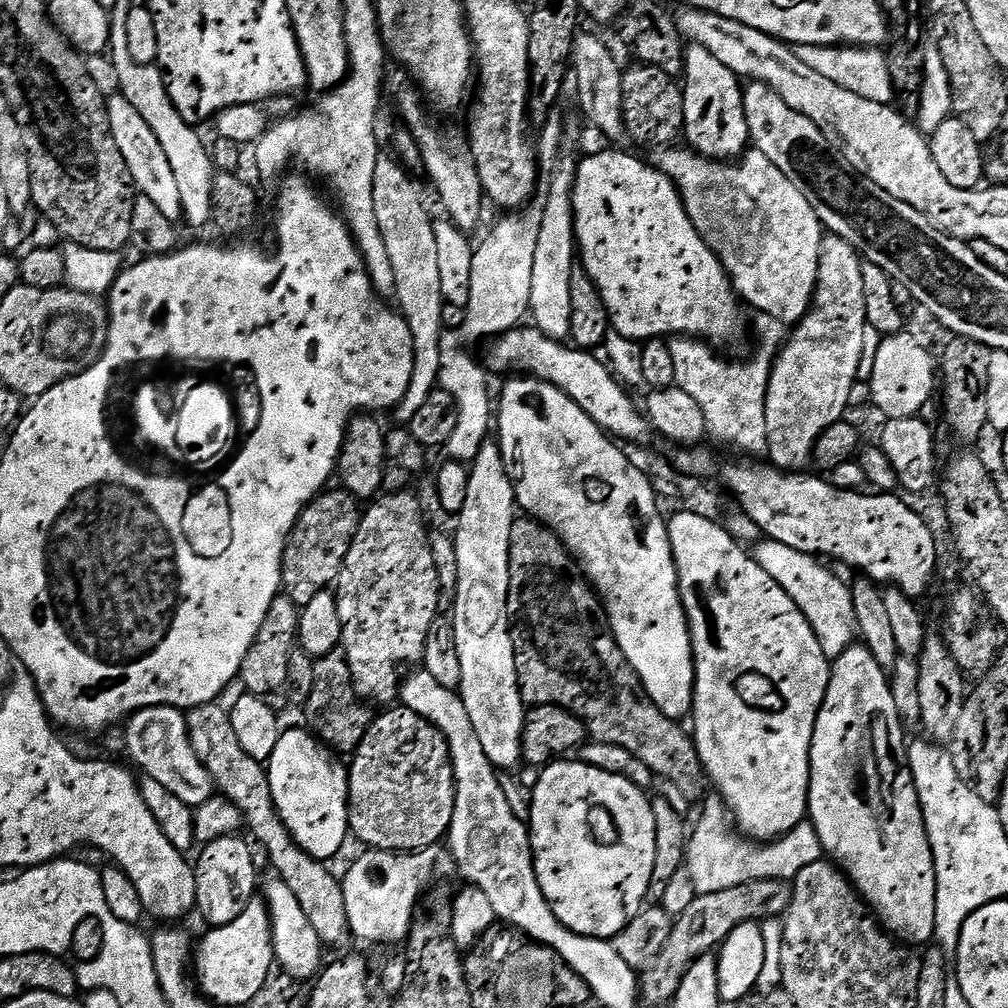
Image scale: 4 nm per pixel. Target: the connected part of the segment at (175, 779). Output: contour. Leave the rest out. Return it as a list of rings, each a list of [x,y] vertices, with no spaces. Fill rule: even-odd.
[[[144,708],[141,712],[135,712],[134,715],[128,717],[126,727],[128,729],[124,732],[124,744],[128,747],[133,762],[141,768],[144,776],[154,778],[154,782],[162,782],[162,786],[166,786],[166,790],[170,790],[170,794],[182,798],[182,802],[186,802],[194,810],[214,795],[212,775],[208,773],[206,766],[198,758],[198,754],[194,754],[194,746],[188,737],[188,722],[181,709]]]

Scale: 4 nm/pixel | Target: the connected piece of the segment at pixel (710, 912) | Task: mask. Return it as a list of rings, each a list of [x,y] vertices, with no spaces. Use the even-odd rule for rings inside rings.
[[[755,880],[742,886],[730,886],[730,890],[718,890],[718,894],[697,894],[689,908],[675,917],[662,954],[658,954],[658,958],[649,968],[643,969],[639,977],[643,1003],[645,1000],[648,1004],[671,1005],[678,986],[682,986],[682,978],[686,978],[686,970],[690,970],[695,960],[719,949],[738,926],[783,917],[791,901],[792,886],[787,880]]]

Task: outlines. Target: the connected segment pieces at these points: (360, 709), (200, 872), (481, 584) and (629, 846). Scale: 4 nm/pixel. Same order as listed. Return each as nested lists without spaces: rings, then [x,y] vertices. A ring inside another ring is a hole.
[[[343,651],[321,656],[314,663],[314,690],[309,694],[308,720],[311,731],[319,736],[329,748],[337,753],[355,753],[356,747],[366,738],[374,719],[369,705],[356,694],[356,683],[352,680],[352,670]]]
[[[239,835],[211,840],[199,849],[200,857],[194,860],[196,874],[196,908],[212,928],[221,928],[238,918],[242,910],[257,895],[256,860],[252,857],[253,845],[240,840]]]
[[[486,442],[482,450],[478,450],[476,459],[471,461],[470,471],[468,473],[468,486],[466,488],[466,506],[458,513],[460,520],[456,524],[454,531],[454,543],[456,545],[456,554],[454,563],[456,563],[456,605],[452,608],[450,619],[454,626],[454,638],[458,642],[458,660],[462,662],[462,682],[458,689],[462,702],[466,706],[466,714],[470,714],[470,723],[474,725],[475,732],[478,733],[478,739],[482,741],[482,750],[486,750],[486,758],[497,770],[504,768],[521,767],[524,755],[522,754],[522,734],[524,733],[524,717],[526,715],[526,705],[522,694],[520,693],[520,683],[518,682],[518,670],[516,669],[516,647],[512,641],[513,625],[510,623],[508,615],[508,597],[511,596],[510,590],[510,530],[514,522],[518,519],[518,505],[516,503],[516,486],[512,483],[508,467],[504,461],[504,455],[500,452],[499,443]]]
[[[561,758],[545,767],[532,792],[532,820],[530,819],[530,835],[532,838],[532,857],[534,870],[538,878],[538,886],[542,886],[542,894],[550,906],[550,910],[570,930],[579,936],[594,938],[595,940],[611,941],[634,919],[645,907],[648,900],[650,882],[654,874],[654,850],[656,849],[656,827],[654,826],[654,810],[649,793],[643,788],[634,786],[626,778],[618,774],[606,774],[606,770],[598,770],[594,766],[585,764],[579,758]]]

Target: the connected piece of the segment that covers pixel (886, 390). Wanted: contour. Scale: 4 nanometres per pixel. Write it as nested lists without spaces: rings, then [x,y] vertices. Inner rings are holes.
[[[897,334],[885,336],[876,348],[876,357],[872,360],[872,400],[876,403],[876,408],[887,419],[910,418],[920,416],[923,408],[927,406],[928,399],[932,396],[932,391],[938,388],[938,364],[932,361],[932,356],[909,334]]]

